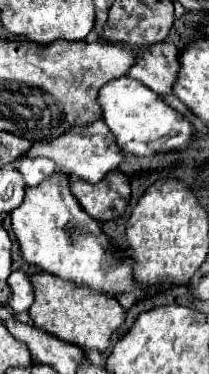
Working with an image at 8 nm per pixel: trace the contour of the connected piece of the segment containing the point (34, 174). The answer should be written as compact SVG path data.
M46 157L18 159L18 169L22 171L28 187L34 187L34 185L42 183L46 177L56 173L56 165L50 159L46 159Z

